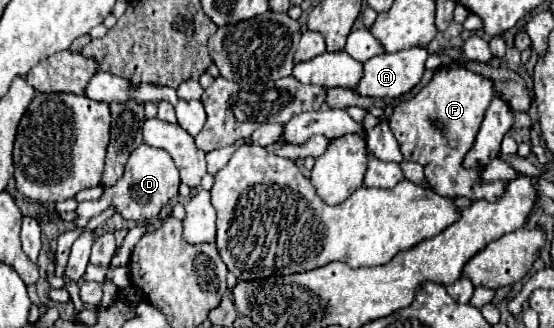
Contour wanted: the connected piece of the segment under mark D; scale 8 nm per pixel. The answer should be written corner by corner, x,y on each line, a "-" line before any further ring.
140,144
128,158
128,164
124,168
124,176
110,188
104,190
100,200
94,202
80,202
78,204
78,218
74,220
74,224
86,226
88,220
100,212
104,212
110,206
116,206
116,210
122,214
124,220
152,220
158,216
160,208
164,204
168,204
172,198
178,196
178,184
180,184
180,176
178,176
178,168
174,164
174,160
170,158
168,152
160,150
160,148
152,148
148,144

